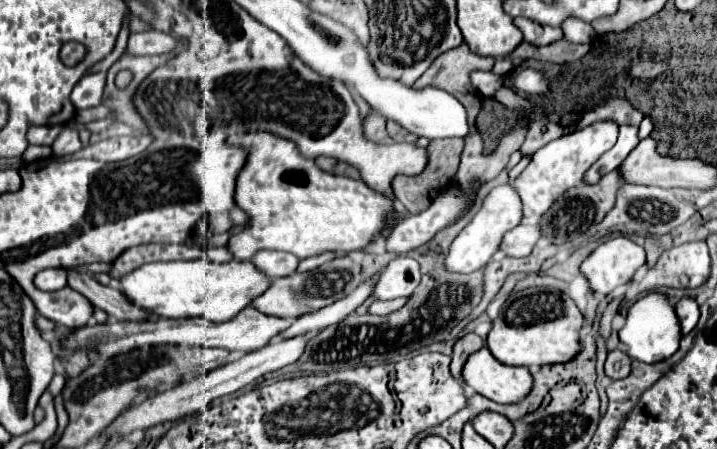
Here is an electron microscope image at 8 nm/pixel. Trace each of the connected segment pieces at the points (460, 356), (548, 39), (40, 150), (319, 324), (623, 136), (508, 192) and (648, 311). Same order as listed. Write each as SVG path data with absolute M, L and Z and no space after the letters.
M467 334L467 336L463 336L461 340L455 342L453 362L451 362L451 374L453 374L455 380L461 382L463 386L465 386L465 382L463 382L463 378L461 378L463 364L467 362L467 358L469 358L473 352L481 350L481 346L483 346L483 340L481 340L477 334Z
M515 18L515 22L521 28L521 32L525 36L525 42L543 46L543 44L553 44L553 42L563 38L563 30L561 28L545 26L545 24L539 24L535 20L529 20L529 18Z
M29 146L23 154L23 160L33 162L33 160L39 160L39 158L49 158L51 154L53 154L51 146Z
M381 272L373 274L369 280L365 280L355 292L351 292L349 296L337 300L335 304L331 306L325 306L317 312L311 312L311 314L305 314L305 316L299 316L289 330L285 330L281 336L277 338L287 338L287 336L303 336L305 332L319 332L331 324L337 324L341 322L343 318L347 318L353 310L357 310L369 296L373 296L375 292L375 284L377 284L377 278L379 278Z
M621 126L615 146L609 152L605 152L605 156L601 156L601 160L597 160L597 164L593 164L593 168L585 174L585 184L595 184L607 172L615 170L629 156L629 152L639 144L637 132L639 132L637 126Z
M503 184L503 186L493 188L487 194L481 210L475 214L473 222L469 226L465 226L459 232L459 236L453 240L449 256L445 260L445 266L449 268L449 272L469 274L469 272L475 272L477 268L483 268L491 260L491 256L499 250L503 236L511 228L515 228L521 222L521 218L523 218L523 204L521 204L517 190L511 184Z
M651 292L643 298L639 298L627 312L627 322L619 330L619 340L625 344L627 354L635 360L653 364L661 362L669 356L673 356L679 350L679 340L681 340L681 322L677 318L675 308L671 306L669 298L659 292Z

